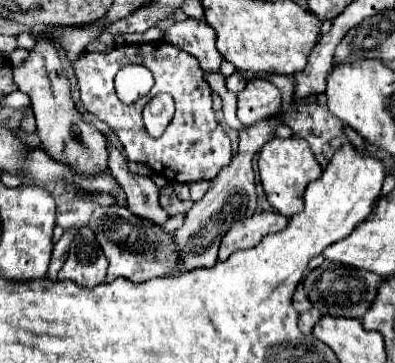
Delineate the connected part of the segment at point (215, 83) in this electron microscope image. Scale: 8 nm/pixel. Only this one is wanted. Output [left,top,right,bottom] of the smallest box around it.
[175,71,281,271]

